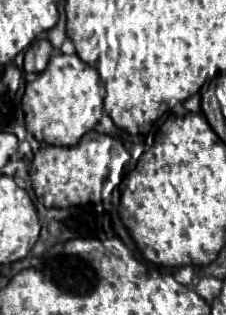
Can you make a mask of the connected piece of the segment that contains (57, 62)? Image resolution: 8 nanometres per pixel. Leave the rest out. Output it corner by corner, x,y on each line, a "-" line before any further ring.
76,53
74,55
52,55
48,67
38,73
38,77
26,85
22,97
22,109
26,115
26,129
48,145
76,145
80,137
96,127
104,107
104,85
98,77
98,71
86,65

